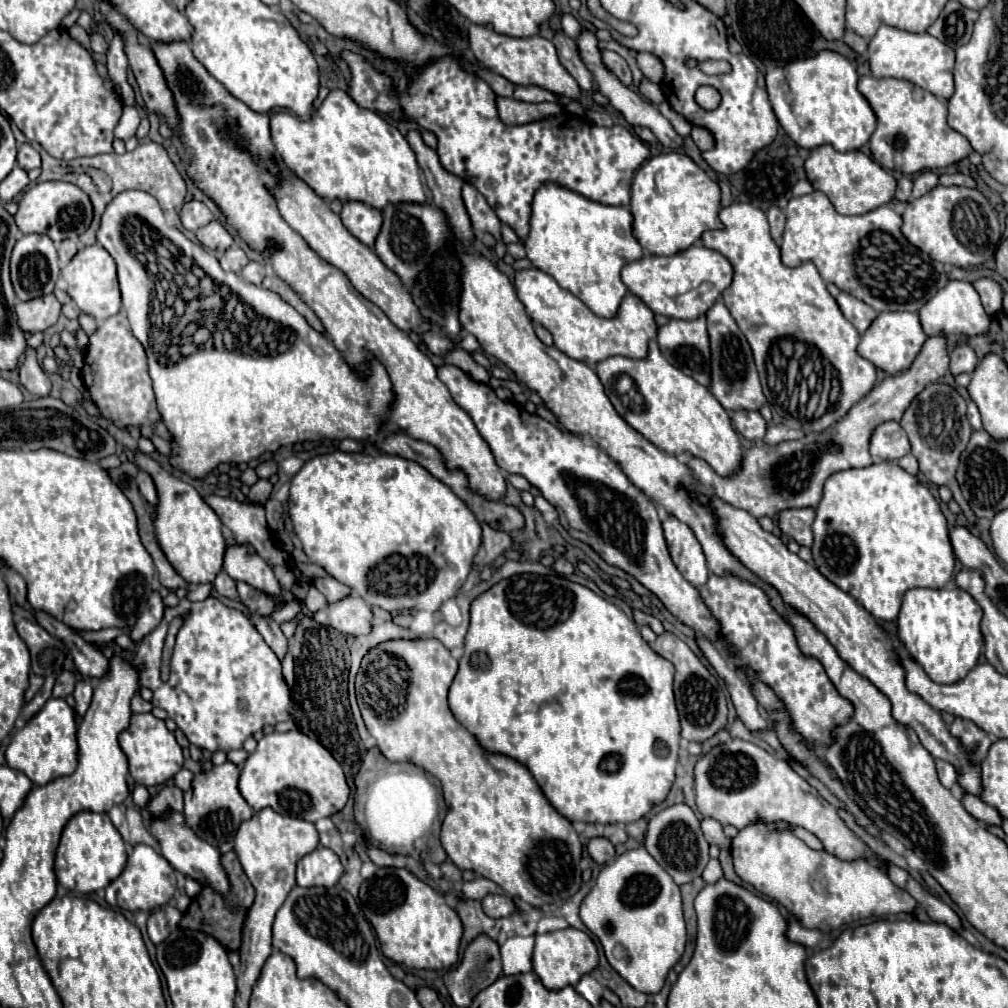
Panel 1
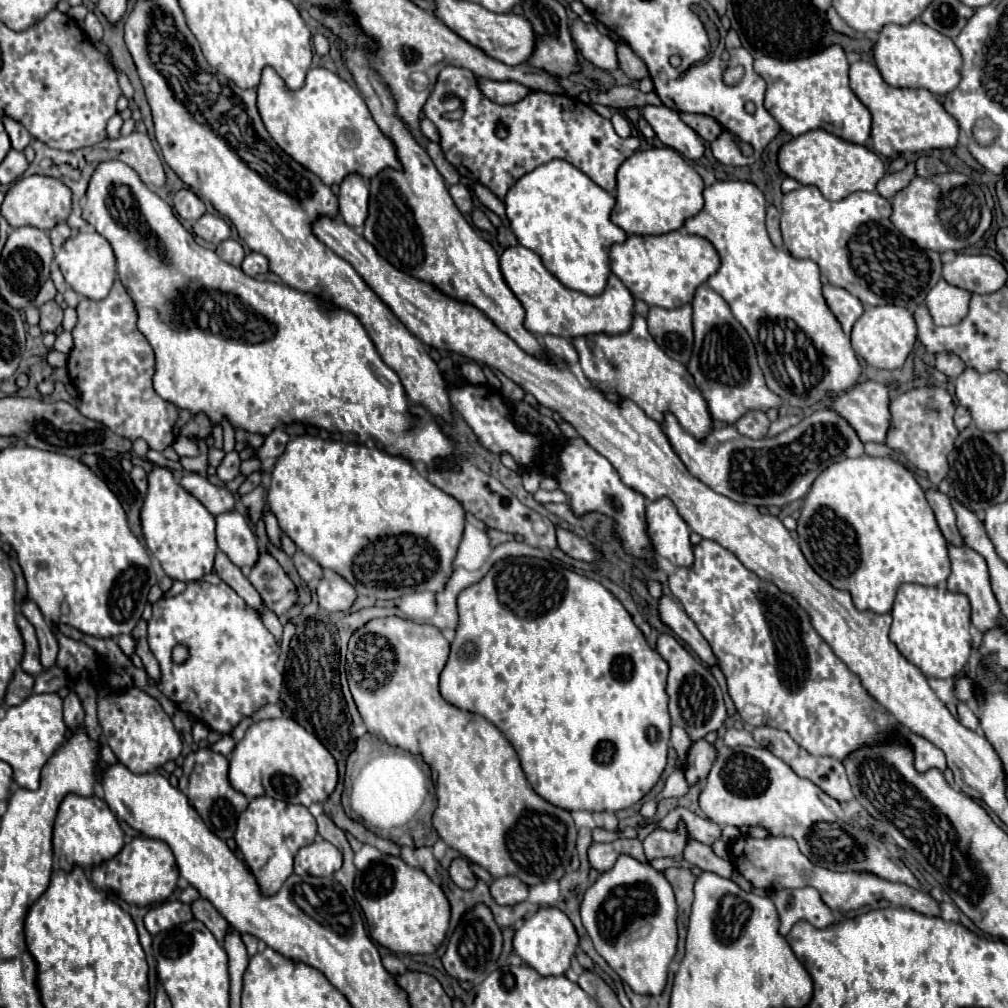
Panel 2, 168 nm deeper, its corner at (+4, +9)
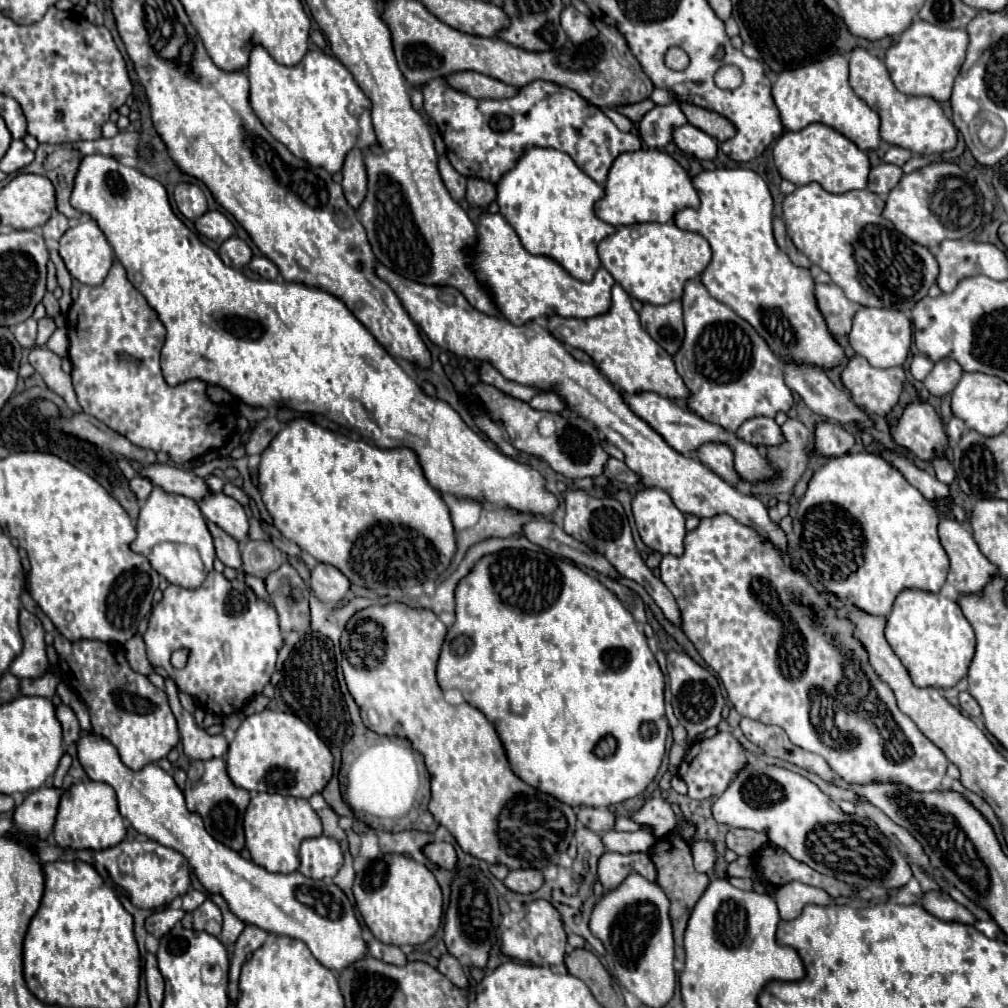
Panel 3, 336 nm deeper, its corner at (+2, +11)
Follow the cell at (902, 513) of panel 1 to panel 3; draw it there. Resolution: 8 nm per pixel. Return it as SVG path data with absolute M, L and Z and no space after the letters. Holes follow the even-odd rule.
M847 453L829 459L809 481L805 497L799 501L793 519L793 549L799 553L809 575L827 591L851 601L871 615L887 617L895 597L903 589L923 589L937 593L949 571L943 545L939 545L937 509L877 453Z

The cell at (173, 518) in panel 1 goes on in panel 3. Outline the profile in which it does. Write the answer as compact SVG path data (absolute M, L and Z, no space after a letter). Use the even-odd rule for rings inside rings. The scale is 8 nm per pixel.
M157 485L153 487L151 495L143 503L137 519L137 539L131 543L131 549L145 555L151 563L151 567L163 575L169 583L195 589L203 583L209 571L213 571L213 561L215 561L215 547L213 547L213 537L209 533L207 521L201 515L199 503L167 493L165 489L159 489Z

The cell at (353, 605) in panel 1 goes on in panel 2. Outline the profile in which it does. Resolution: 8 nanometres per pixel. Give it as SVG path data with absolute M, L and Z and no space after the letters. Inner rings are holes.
M325 569L323 577L317 583L317 601L319 607L327 611L347 611L355 601L353 587L337 573Z

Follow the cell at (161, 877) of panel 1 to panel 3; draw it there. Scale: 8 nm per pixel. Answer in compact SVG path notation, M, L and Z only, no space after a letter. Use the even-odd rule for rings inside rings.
M135 839L135 841L121 841L115 847L105 851L93 853L95 865L101 865L113 883L127 891L131 903L143 909L161 909L169 905L175 897L183 895L191 883L189 865L181 853L169 849L153 839Z

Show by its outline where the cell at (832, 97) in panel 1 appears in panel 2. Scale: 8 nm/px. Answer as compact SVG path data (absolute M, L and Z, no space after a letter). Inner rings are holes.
M831 45L817 55L793 61L759 57L755 59L755 71L767 81L765 109L793 137L811 129L825 129L857 145L863 145L869 139L871 113L849 87L847 59L839 45Z

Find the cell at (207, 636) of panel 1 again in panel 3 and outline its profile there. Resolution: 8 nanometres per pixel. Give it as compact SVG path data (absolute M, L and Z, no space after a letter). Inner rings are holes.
M211 571L207 579L203 581L203 585L197 589L169 585L163 591L163 599L153 609L153 617L143 635L143 641L147 645L147 657L151 665L163 667L167 675L177 683L179 691L191 695L205 711L219 715L219 717L229 717L241 711L251 697L263 693L265 685L269 685L271 673L275 671L277 651L283 645L275 609L269 603L257 599L255 593L245 583L237 579L227 581L217 571ZM181 647L187 647L191 653L189 653L187 667L177 671L169 663L169 657L175 649L181 649Z

